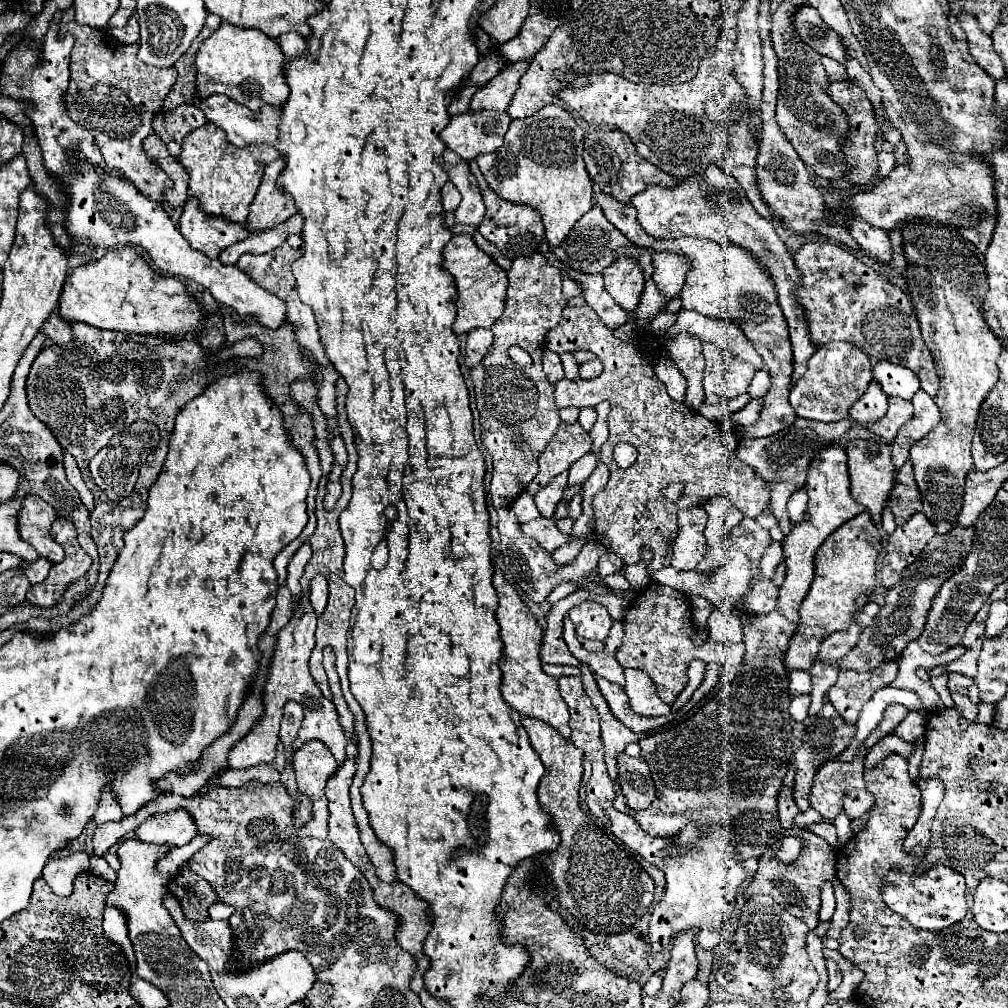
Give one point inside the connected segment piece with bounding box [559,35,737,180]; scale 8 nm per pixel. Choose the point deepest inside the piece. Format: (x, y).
(679, 139)

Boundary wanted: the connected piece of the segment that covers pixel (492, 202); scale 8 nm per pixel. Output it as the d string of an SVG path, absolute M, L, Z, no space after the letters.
M483 190L483 200L485 200L485 220L479 226L479 232L491 242L495 244L501 252L507 252L507 256L519 258L519 256L529 256L533 252L537 252L541 240L545 238L545 230L543 230L543 222L541 216L537 212L533 212L529 206L521 206L521 204L511 204L505 202L505 198L493 194L493 190Z

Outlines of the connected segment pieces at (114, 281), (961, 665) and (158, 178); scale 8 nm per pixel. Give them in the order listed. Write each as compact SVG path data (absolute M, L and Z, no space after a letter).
M133 248L107 252L99 260L77 266L63 286L59 314L67 322L85 322L95 328L125 330L135 334L181 338L187 332L197 332L201 346L207 346L209 350L217 350L225 342L225 330L219 316L209 316L207 328L199 330L201 304L185 290L185 284L173 276L155 272Z
M977 640L971 648L959 656L955 662L945 666L945 672L959 672L959 674L967 674L967 676L975 676L977 674L977 658L980 656L983 640Z
M69 14L61 20L59 38L65 38L67 34L75 38L75 46L71 50L71 84L63 96L69 116L91 130L107 168L119 170L121 178L129 178L141 194L161 202L163 190L171 188L173 182L147 158L141 144L149 134L153 134L151 116L162 112L167 92L177 78L177 70L143 64L137 58L137 42L125 46L117 42L117 38L109 38L109 32L101 28L77 24Z

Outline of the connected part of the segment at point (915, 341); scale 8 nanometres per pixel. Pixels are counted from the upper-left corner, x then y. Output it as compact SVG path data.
M825 240L803 244L795 252L793 262L801 274L797 302L801 302L805 318L809 318L809 334L817 348L833 340L845 340L869 354L873 360L887 360L911 368L919 376L921 388L929 396L937 396L939 378L935 362L921 338L911 298L901 286L887 280L885 274L875 272L873 266L863 264L845 248Z

